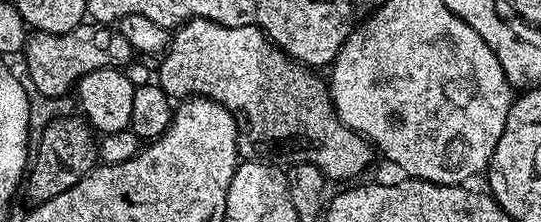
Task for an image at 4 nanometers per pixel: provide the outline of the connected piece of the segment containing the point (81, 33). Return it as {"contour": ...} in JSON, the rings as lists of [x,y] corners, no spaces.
{"contour":[[[83,23],[63,33],[31,32],[24,50],[25,57],[32,89],[34,84],[35,91],[46,97],[62,97],[69,89],[71,92],[84,75],[97,69],[122,69],[130,60],[135,60],[136,54],[117,28],[106,23]]]}

